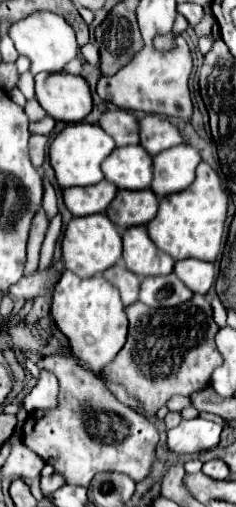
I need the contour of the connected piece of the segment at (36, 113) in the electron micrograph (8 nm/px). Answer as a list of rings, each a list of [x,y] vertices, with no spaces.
[[[30,99],[28,103],[26,103],[26,115],[28,115],[28,119],[42,119],[44,115],[46,115],[46,111],[40,107],[40,103],[36,101],[36,99]]]

